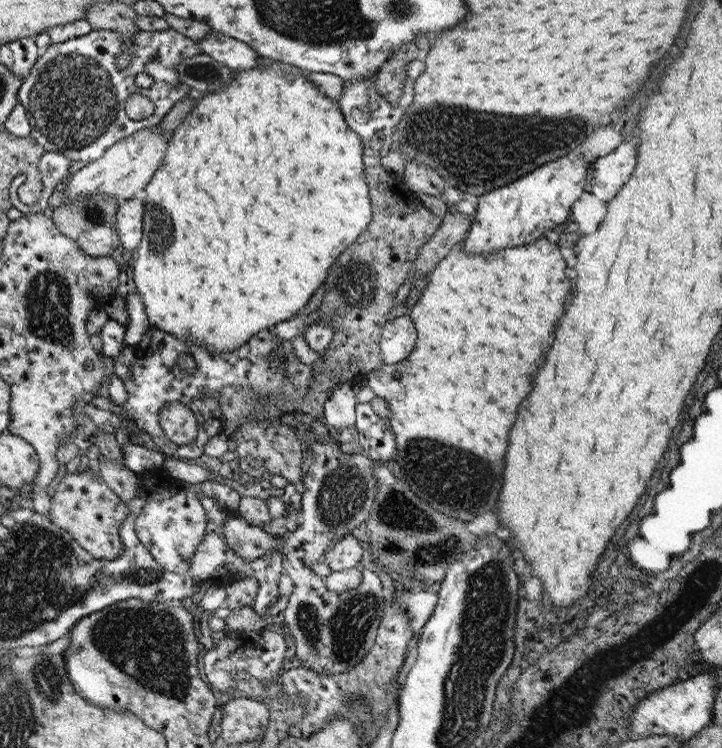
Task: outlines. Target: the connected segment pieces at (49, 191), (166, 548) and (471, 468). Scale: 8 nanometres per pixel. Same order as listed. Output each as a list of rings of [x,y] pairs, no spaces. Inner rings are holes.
[[[45,152],[39,157],[38,163],[43,186],[39,200],[33,205],[26,205],[20,199],[16,200],[16,178],[13,178],[9,188],[11,205],[20,209],[22,213],[42,213],[47,211],[49,199],[57,196],[56,186],[62,182],[62,178],[71,174],[72,165],[72,161],[64,154]]]
[[[149,471],[136,475],[137,498],[145,503],[136,517],[136,534],[154,557],[155,563],[171,573],[183,575],[188,571],[192,555],[206,534],[208,520],[199,495],[208,496],[221,509],[237,510],[242,500],[240,494],[225,483],[204,481],[190,484],[174,479],[163,471]]]
[[[546,235],[537,242],[528,245],[496,249],[482,255],[466,253],[462,249],[462,245],[462,243],[457,244],[450,249],[449,253],[433,268],[432,274],[428,277],[426,288],[410,312],[410,318],[418,330],[416,348],[404,360],[390,366],[384,364],[382,368],[367,373],[366,378],[368,380],[367,386],[372,388],[375,396],[380,396],[388,402],[388,410],[390,410],[388,416],[390,416],[391,428],[393,434],[396,435],[395,442],[398,446],[396,461],[398,477],[410,486],[410,490],[418,498],[422,498],[438,512],[469,523],[484,513],[494,511],[498,506],[498,496],[502,490],[502,474],[504,474],[504,464],[506,464],[508,434],[514,424],[518,404],[530,392],[534,374],[542,366],[542,362],[550,350],[552,334],[558,328],[558,320],[564,312],[564,304],[572,293],[573,281],[565,274],[567,266],[560,253],[560,247],[552,244]]]

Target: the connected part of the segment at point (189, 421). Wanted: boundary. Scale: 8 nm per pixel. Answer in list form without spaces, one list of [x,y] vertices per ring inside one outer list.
[[[179,400],[162,407],[160,427],[163,434],[177,446],[184,447],[197,438],[198,423],[194,412]]]

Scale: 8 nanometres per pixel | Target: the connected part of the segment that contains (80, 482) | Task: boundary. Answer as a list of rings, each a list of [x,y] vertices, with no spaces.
[[[74,467],[64,476],[51,498],[51,520],[68,532],[77,544],[92,554],[94,558],[114,561],[122,556],[124,545],[120,531],[128,514],[122,501],[93,469]]]

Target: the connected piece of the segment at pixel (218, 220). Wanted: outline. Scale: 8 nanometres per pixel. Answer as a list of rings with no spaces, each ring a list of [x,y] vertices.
[[[263,58],[264,61],[258,65],[258,67],[252,67],[252,69],[238,71],[233,70],[234,75],[231,76],[229,84],[222,86],[219,90],[210,94],[204,93],[198,95],[198,102],[192,107],[192,111],[188,113],[188,116],[180,123],[178,128],[175,128],[171,132],[170,140],[168,140],[168,147],[166,147],[166,154],[162,163],[158,167],[158,170],[154,173],[150,182],[146,185],[146,197],[144,199],[144,219],[143,219],[143,236],[138,248],[134,251],[134,259],[131,262],[129,272],[132,276],[132,283],[136,286],[136,292],[142,297],[142,303],[144,303],[144,309],[146,309],[146,317],[151,326],[158,327],[160,330],[164,330],[172,335],[176,335],[178,339],[186,341],[191,344],[209,347],[215,352],[234,351],[238,347],[248,343],[252,337],[256,336],[256,333],[260,331],[270,329],[274,325],[284,322],[302,312],[304,307],[308,304],[314,291],[327,280],[328,268],[334,264],[334,260],[346,250],[364,231],[368,230],[373,217],[373,210],[371,204],[371,198],[369,196],[369,183],[367,182],[366,167],[363,163],[363,150],[362,137],[356,131],[350,128],[350,125],[344,119],[344,113],[339,107],[339,103],[326,97],[309,78],[306,76],[306,72],[298,68],[297,66],[290,65],[288,63]]]

